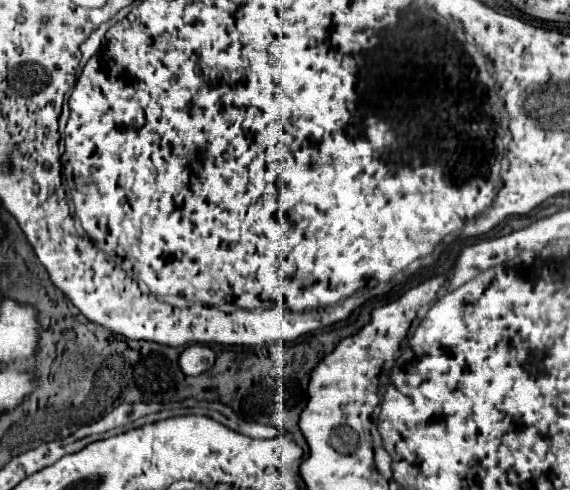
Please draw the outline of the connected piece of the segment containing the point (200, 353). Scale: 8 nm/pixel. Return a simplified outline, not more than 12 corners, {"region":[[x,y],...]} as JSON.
{"region":[[190,346],[180,356],[186,376],[198,376],[216,364],[208,346]]}

